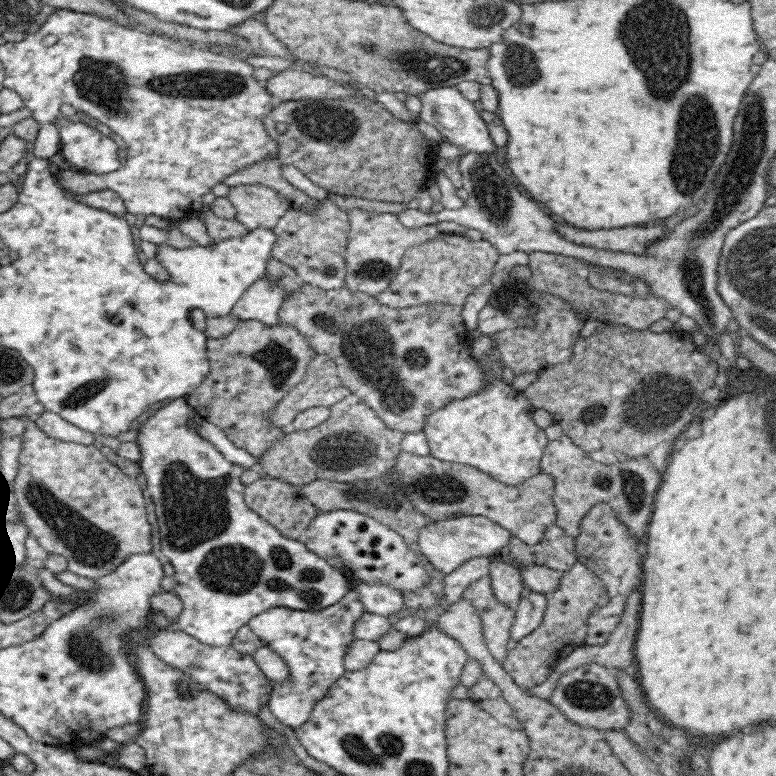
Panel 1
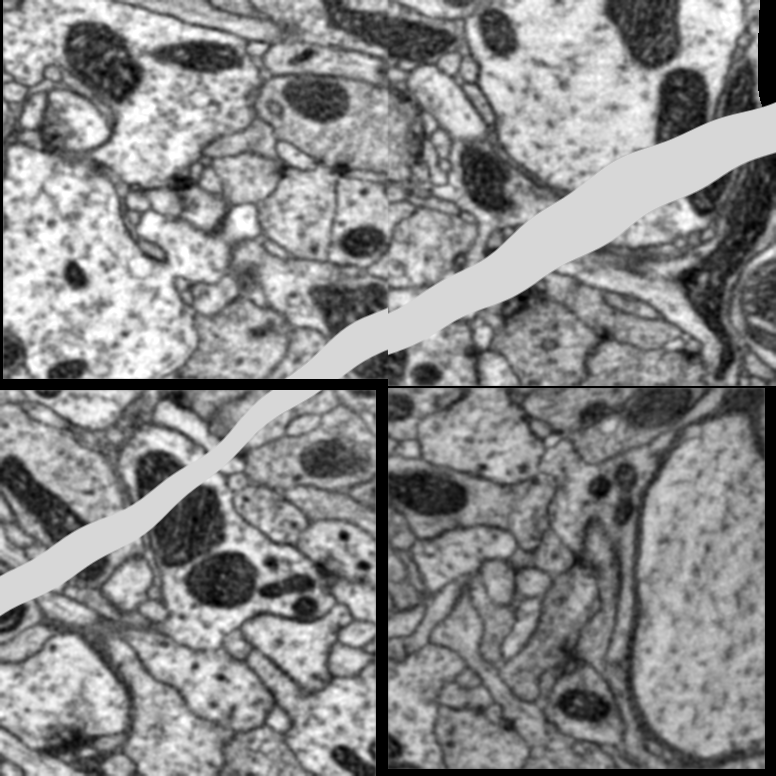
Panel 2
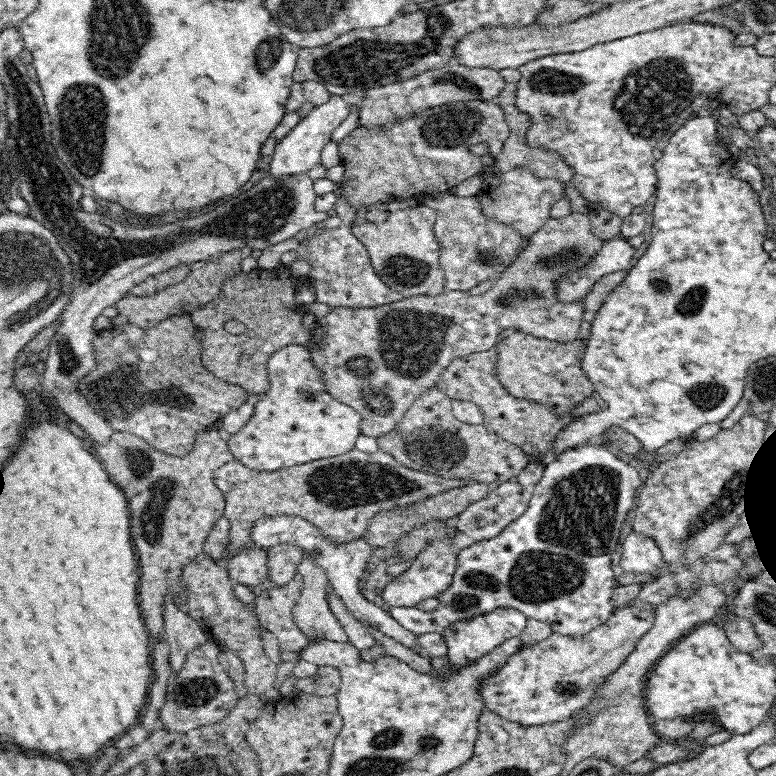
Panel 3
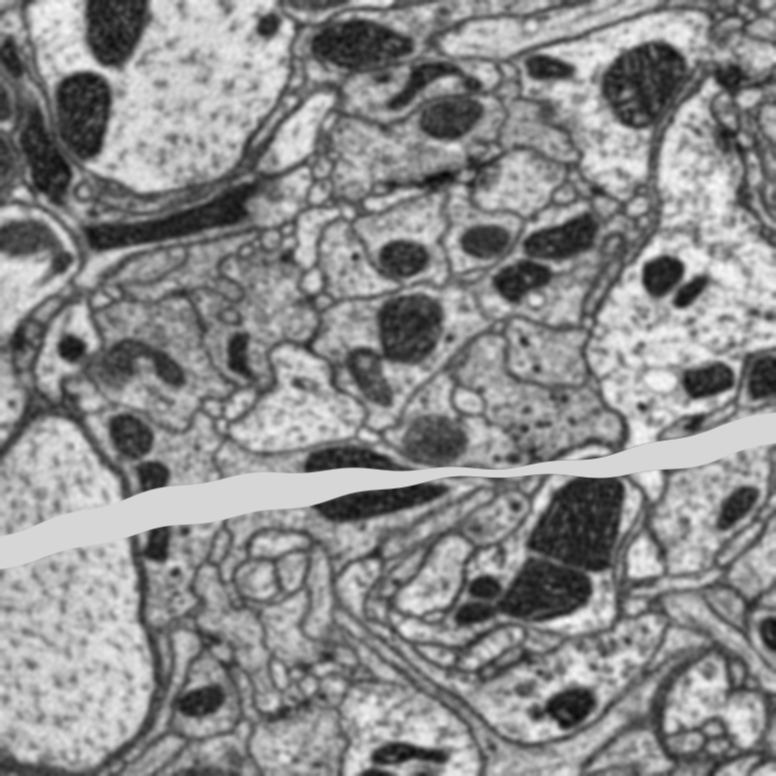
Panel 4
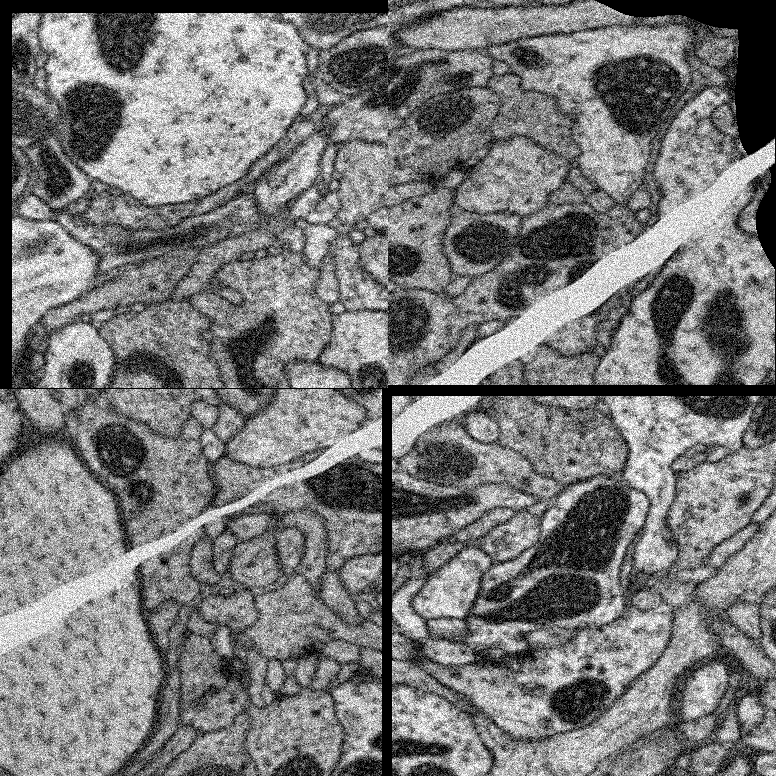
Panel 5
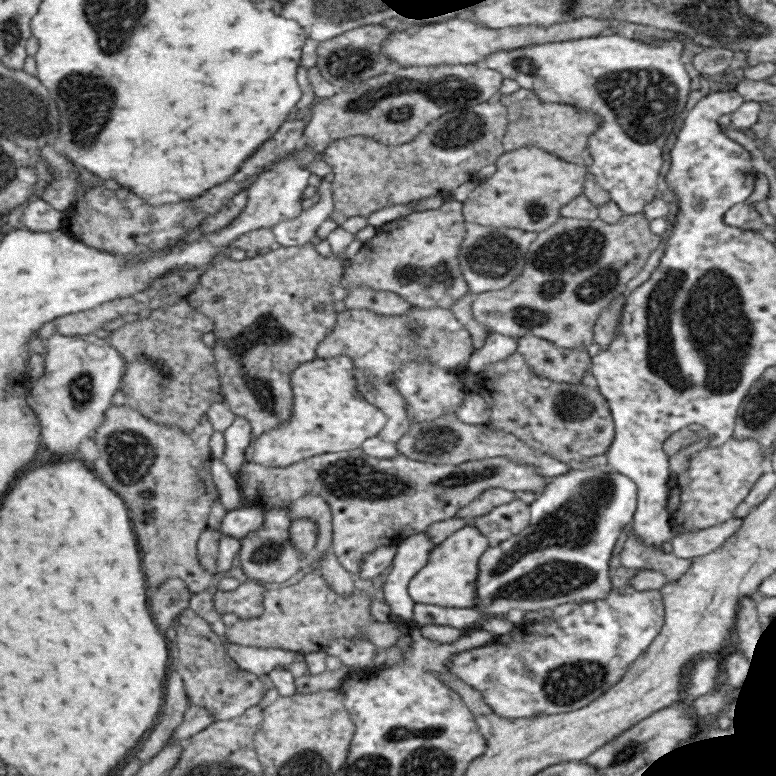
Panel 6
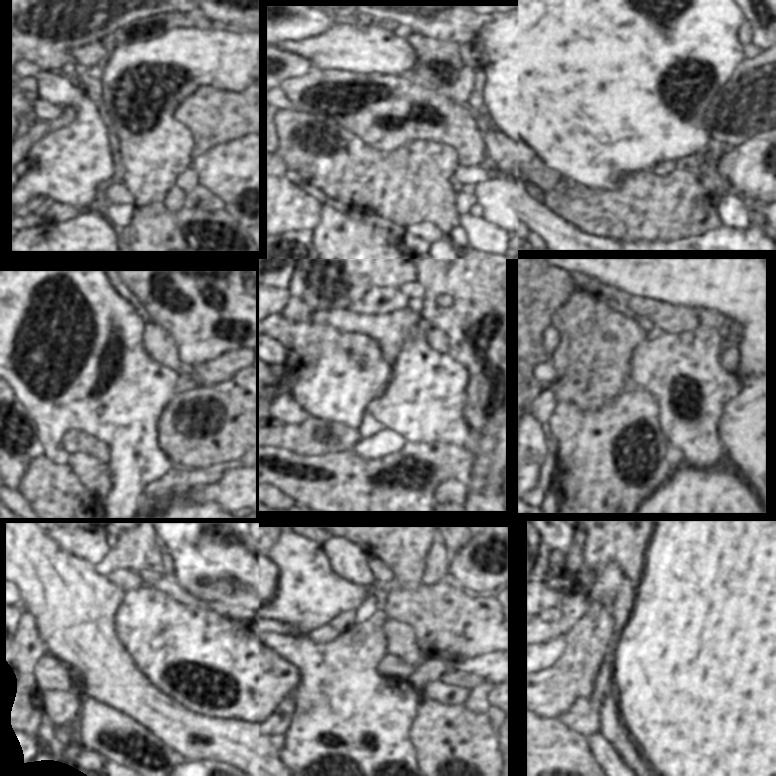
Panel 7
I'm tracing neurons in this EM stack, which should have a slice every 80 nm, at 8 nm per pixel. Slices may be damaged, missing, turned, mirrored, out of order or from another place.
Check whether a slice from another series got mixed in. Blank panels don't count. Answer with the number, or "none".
none

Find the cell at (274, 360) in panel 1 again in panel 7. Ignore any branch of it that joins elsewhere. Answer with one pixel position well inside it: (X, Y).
(222, 368)

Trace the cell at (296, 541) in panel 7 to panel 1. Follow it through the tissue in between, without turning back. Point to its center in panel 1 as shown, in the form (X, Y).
(377, 599)

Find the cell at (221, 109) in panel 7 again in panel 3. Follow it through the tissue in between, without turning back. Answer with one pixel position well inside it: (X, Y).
(516, 154)

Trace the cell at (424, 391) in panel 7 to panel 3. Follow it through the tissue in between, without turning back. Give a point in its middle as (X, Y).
(297, 422)

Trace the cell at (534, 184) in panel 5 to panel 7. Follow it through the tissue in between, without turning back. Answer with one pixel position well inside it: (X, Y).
(253, 176)

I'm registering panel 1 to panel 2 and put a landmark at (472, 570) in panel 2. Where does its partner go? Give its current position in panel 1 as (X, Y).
(473, 561)

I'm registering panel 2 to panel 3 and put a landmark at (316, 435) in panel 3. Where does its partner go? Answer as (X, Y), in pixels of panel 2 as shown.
(458, 444)

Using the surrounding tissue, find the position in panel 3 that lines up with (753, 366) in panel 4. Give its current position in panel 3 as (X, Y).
(755, 377)

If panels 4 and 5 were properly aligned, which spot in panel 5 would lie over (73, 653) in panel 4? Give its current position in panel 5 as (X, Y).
(75, 660)

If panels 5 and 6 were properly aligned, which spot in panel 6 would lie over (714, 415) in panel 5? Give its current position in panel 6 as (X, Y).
(704, 397)

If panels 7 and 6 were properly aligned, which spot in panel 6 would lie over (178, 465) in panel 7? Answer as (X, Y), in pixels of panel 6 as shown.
(594, 454)

